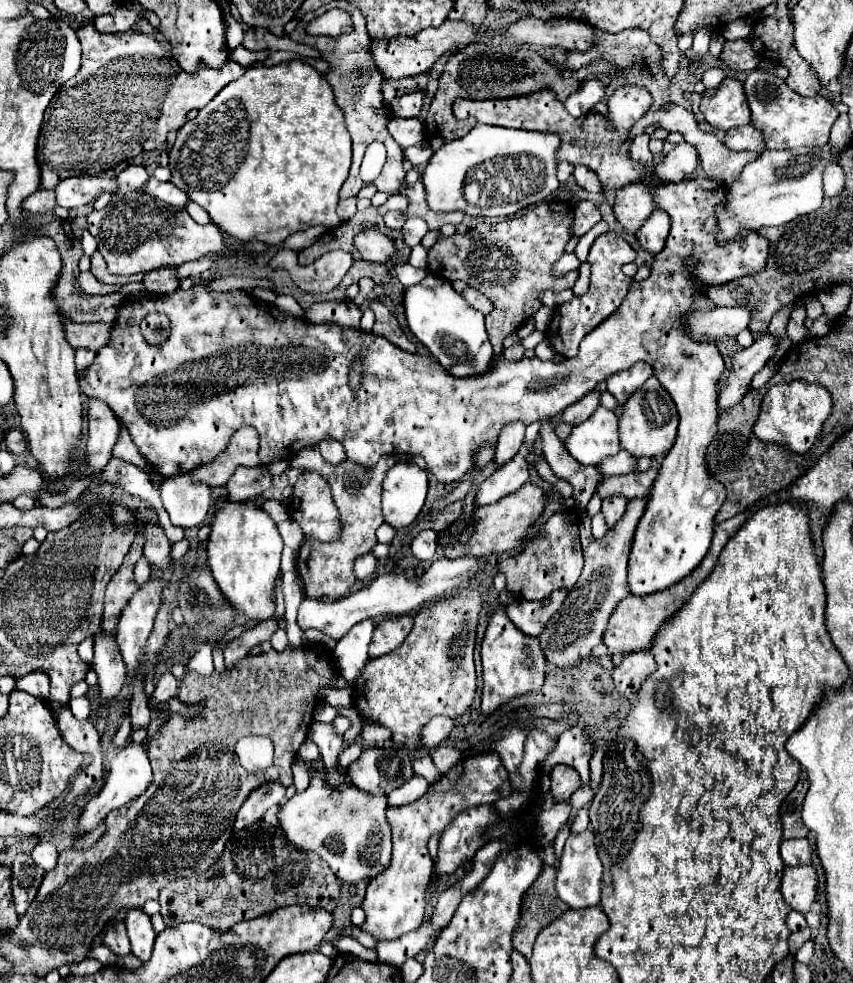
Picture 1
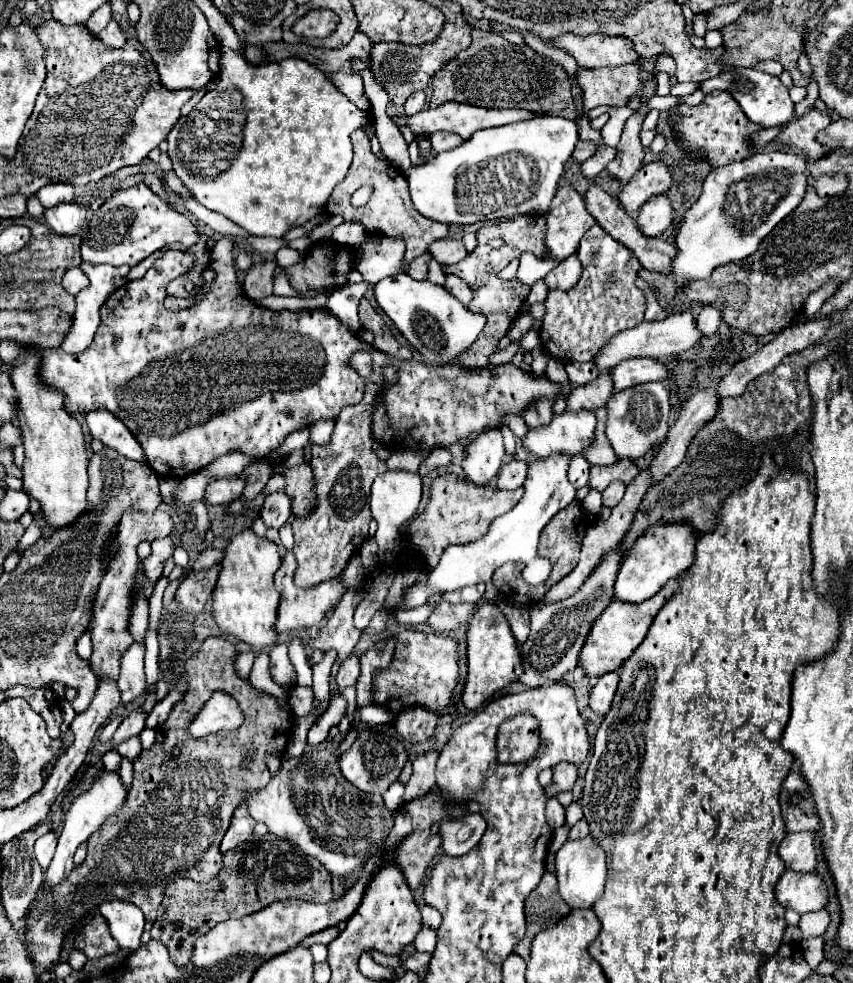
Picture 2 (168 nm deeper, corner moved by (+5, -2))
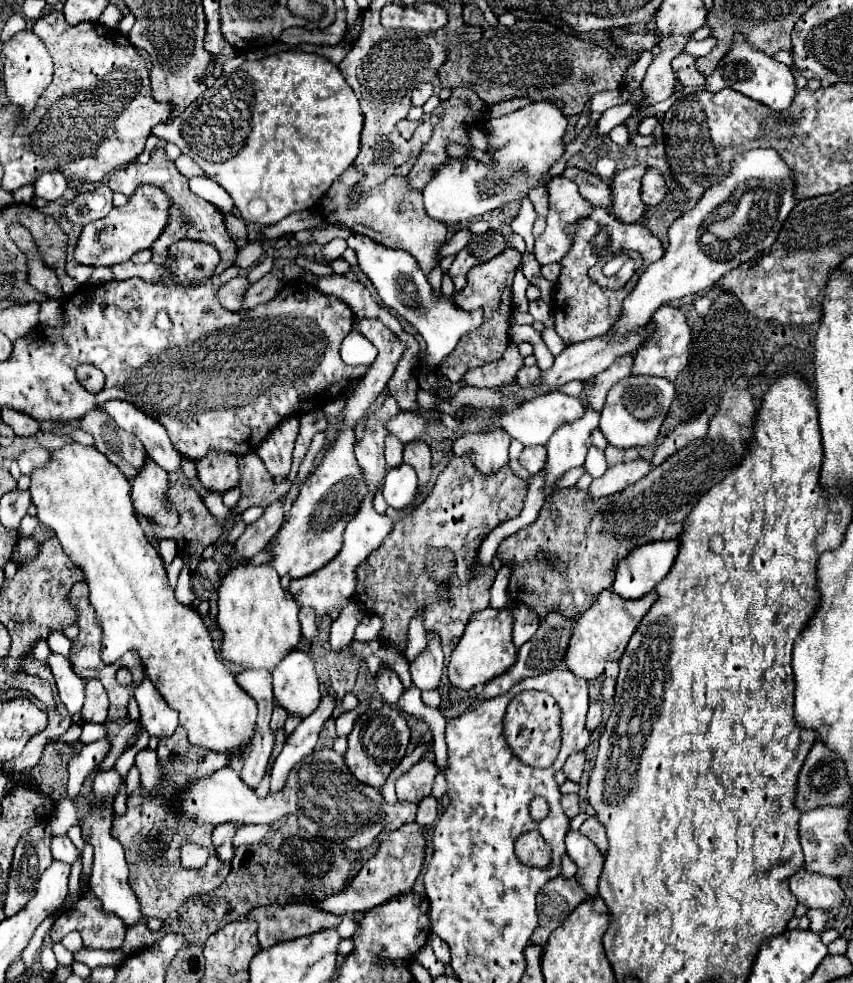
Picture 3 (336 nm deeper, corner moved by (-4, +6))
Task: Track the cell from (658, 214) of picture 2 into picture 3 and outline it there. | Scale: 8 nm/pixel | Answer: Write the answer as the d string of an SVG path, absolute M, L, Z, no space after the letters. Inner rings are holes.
M646 168L646 174L642 176L642 202L646 206L658 206L666 196L666 182L664 176L656 168Z

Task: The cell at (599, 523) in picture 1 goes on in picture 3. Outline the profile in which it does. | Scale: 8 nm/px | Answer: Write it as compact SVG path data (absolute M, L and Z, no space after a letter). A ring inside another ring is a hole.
M590 446L588 456L586 456L582 468L584 468L592 478L600 478L600 476L606 472L606 468L608 468L608 466L606 466L606 458L604 458L604 452L598 450L598 448L594 448L594 446Z

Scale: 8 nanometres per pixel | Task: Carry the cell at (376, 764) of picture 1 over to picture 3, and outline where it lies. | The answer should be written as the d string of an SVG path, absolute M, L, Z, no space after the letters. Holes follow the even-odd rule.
M384 704L376 712L364 712L356 720L348 736L348 752L344 756L346 766L362 784L372 786L372 788L382 788L390 770L404 758L408 744L410 744L410 728L402 712L398 708Z

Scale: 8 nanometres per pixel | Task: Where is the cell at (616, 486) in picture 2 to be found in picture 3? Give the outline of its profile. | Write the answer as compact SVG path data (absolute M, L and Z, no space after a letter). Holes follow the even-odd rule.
M636 458L632 462L624 462L614 468L608 468L604 476L600 476L598 480L592 480L592 484L588 486L588 498L594 500L594 498L622 492L626 486L634 484L634 480L640 480L642 476L646 476L650 468L652 464L644 458Z

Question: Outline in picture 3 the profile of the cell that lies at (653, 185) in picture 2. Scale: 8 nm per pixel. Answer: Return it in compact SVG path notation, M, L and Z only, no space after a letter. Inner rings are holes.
M632 166L618 170L612 178L612 214L622 224L634 224L642 218L642 202L640 202L640 180L644 166Z

